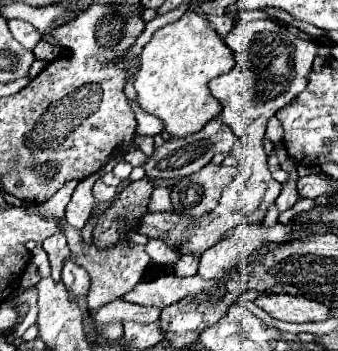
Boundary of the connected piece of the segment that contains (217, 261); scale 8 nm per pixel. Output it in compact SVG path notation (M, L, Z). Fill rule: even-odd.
M276 223L272 227L258 225L238 225L218 241L218 245L210 247L200 257L198 275L202 279L220 279L236 265L252 255L256 249L264 247L266 243L282 243L290 241L294 235L294 223Z

